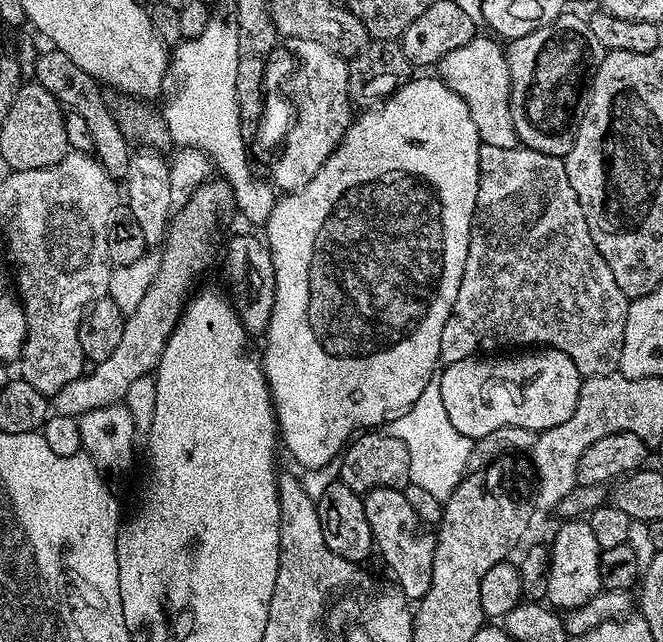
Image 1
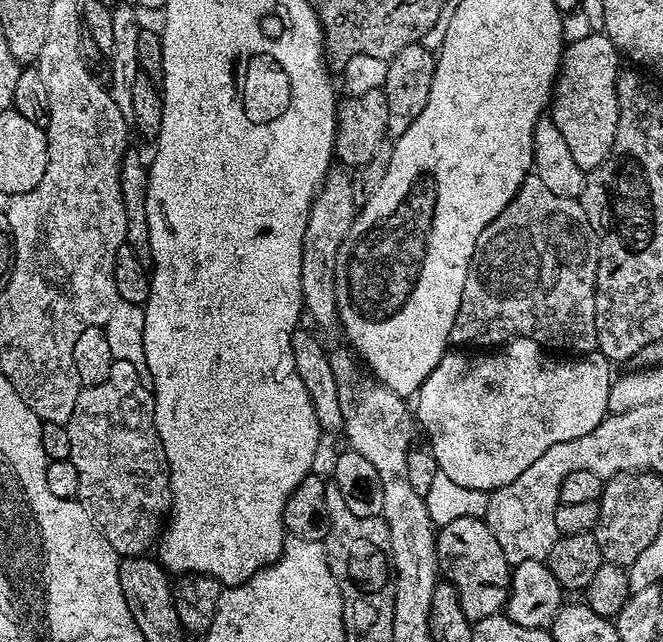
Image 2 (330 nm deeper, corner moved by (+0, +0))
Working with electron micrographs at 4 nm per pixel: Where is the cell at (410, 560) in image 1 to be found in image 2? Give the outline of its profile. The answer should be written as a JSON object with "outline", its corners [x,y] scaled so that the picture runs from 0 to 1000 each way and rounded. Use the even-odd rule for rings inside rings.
{"outline":[[[725,805],[685,807],[685,813],[662,818],[658,832],[658,883],[662,896],[688,916],[695,947],[710,969],[741,963],[762,952],[766,939],[766,914],[772,905],[772,885],[763,863],[757,863],[757,850],[751,850],[751,838],[739,832],[739,819]]]}

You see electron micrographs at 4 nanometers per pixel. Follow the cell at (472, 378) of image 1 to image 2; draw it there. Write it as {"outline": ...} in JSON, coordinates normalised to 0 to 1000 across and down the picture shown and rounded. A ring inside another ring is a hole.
{"outline":[[[789,526],[766,531],[753,545],[730,545],[722,551],[712,551],[718,555],[698,555],[694,548],[698,547],[671,547],[661,570],[655,570],[652,581],[640,590],[640,598],[633,603],[624,623],[626,653],[630,656],[632,665],[633,660],[640,665],[640,673],[646,678],[646,690],[643,692],[658,715],[662,734],[670,735],[673,745],[691,751],[691,757],[703,757],[709,763],[727,763],[741,769],[748,760],[763,757],[763,751],[775,751],[775,745],[781,745],[781,738],[787,738],[787,732],[793,732],[793,726],[799,726],[799,720],[817,713],[817,707],[824,707],[824,701],[830,701],[830,695],[842,695],[842,688],[860,688],[860,682],[878,682],[878,676],[890,676],[890,670],[896,670],[896,664],[902,664],[910,657],[911,650],[919,646],[917,621],[920,620],[926,579],[923,579],[925,569],[913,555],[881,551],[873,558],[846,558],[810,530]]]}

